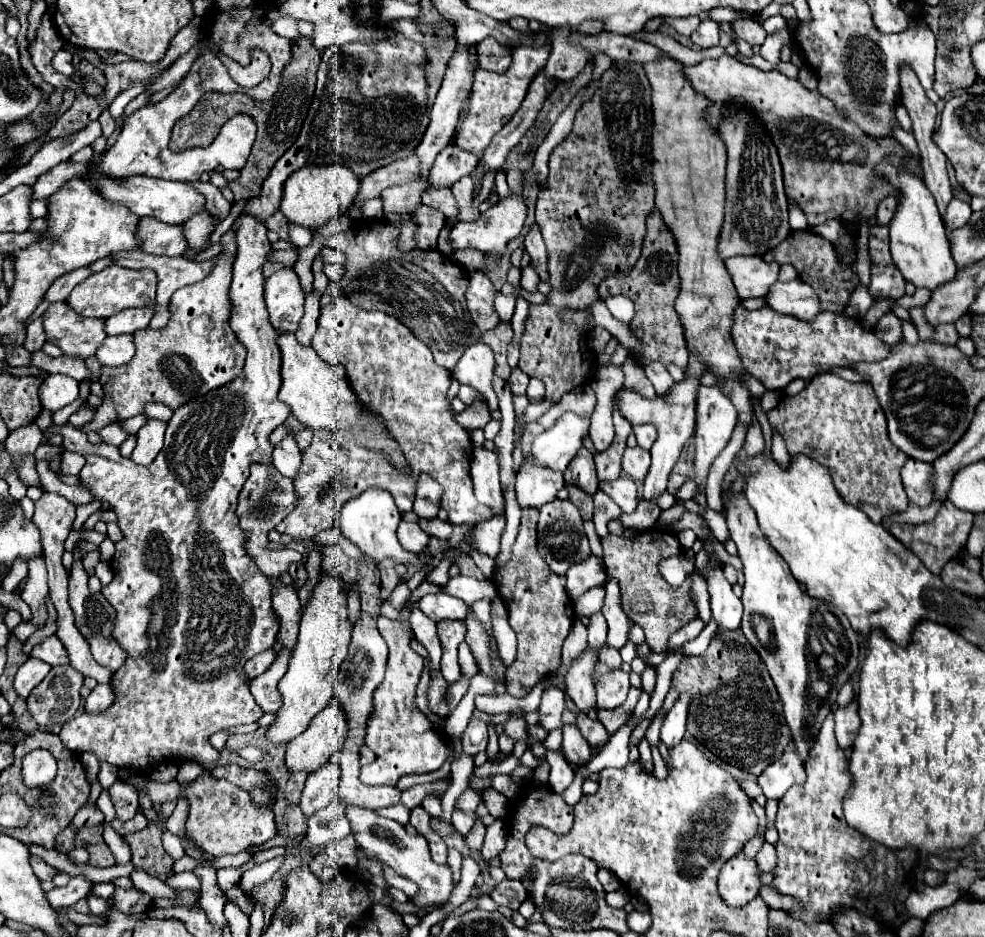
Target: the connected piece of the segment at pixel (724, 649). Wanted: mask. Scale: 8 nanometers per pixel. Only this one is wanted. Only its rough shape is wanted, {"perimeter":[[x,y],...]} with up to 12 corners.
{"perimeter":[[741,631],[683,657],[687,731],[759,777],[791,743]]}

